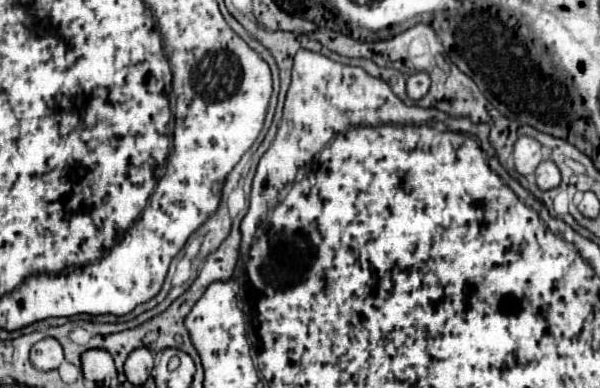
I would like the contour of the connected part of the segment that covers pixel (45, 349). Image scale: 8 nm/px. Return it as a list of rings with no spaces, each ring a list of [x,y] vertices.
[[[47,337],[47,339],[41,339],[39,343],[35,343],[31,347],[31,363],[37,367],[37,369],[43,369],[43,371],[51,371],[51,369],[57,369],[61,363],[63,363],[63,349],[61,349],[61,343],[53,337]]]

